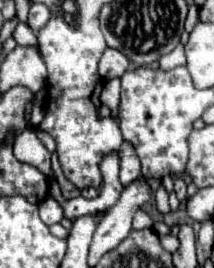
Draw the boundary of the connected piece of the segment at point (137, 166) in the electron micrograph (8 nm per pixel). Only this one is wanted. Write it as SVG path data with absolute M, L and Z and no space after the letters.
M125 141L121 145L119 159L121 159L121 183L123 185L129 185L131 181L141 177L141 163L139 163L139 157L137 157L137 153L135 153L131 143Z

